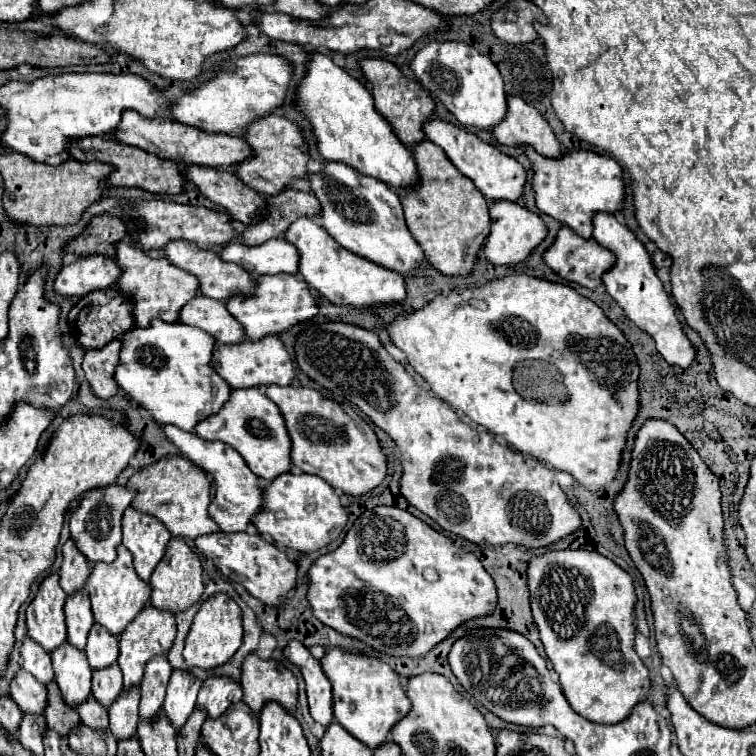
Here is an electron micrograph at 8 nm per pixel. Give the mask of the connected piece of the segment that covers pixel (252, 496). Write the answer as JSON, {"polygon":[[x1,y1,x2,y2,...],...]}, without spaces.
{"polygon":[[170,424,160,426,160,428,162,428,162,434,180,450,180,454,184,454,190,462,194,462,198,468,202,468,206,474,212,476,216,494,214,494,214,500,212,500,208,512,210,512,210,518,214,518,214,522,220,526,220,530,222,532,246,530,246,526,252,522,252,516,262,506,262,490,258,486,258,476,252,474,252,470,246,466,244,458,228,444,202,440,192,432,178,430,176,426,170,426]]}

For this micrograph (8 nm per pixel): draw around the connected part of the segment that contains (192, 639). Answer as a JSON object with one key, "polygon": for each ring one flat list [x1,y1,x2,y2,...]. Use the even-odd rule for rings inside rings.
{"polygon":[[214,594,208,598,200,612,196,614,192,628,186,636,186,646,184,646,184,660,188,666,196,666,202,670,214,670,222,664,226,664,242,644,242,610,234,600,230,600,226,594]]}

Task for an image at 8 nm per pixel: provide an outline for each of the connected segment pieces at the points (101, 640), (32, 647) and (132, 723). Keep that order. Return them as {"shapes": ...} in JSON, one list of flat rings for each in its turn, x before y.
{"shapes":[[[94,624,86,644,86,656,92,670,108,668,118,658,118,638,110,636,100,624]],[[26,636,20,654,22,654,22,670,30,672,44,686,48,686,54,680,50,654,46,654,42,646,38,646,38,642,34,642,30,636]],[[140,690,122,692,118,700,108,708,110,716,110,732,116,740,126,740,130,736,136,736,138,726,138,702,140,702]]]}

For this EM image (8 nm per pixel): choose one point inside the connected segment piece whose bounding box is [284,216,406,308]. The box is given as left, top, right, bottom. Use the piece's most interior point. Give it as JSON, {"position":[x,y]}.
{"position":[341,276]}

